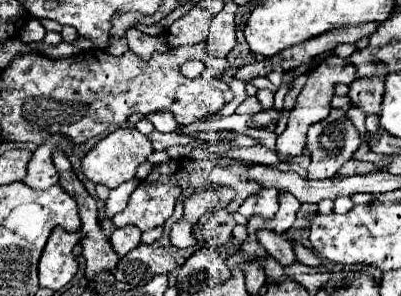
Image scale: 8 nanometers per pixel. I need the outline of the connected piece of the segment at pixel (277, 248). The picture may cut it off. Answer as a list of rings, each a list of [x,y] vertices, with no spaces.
[[[269,230],[259,232],[259,242],[263,242],[263,248],[267,248],[269,256],[275,258],[281,266],[291,266],[295,262],[295,252],[293,252],[293,242],[285,236],[271,234]]]

